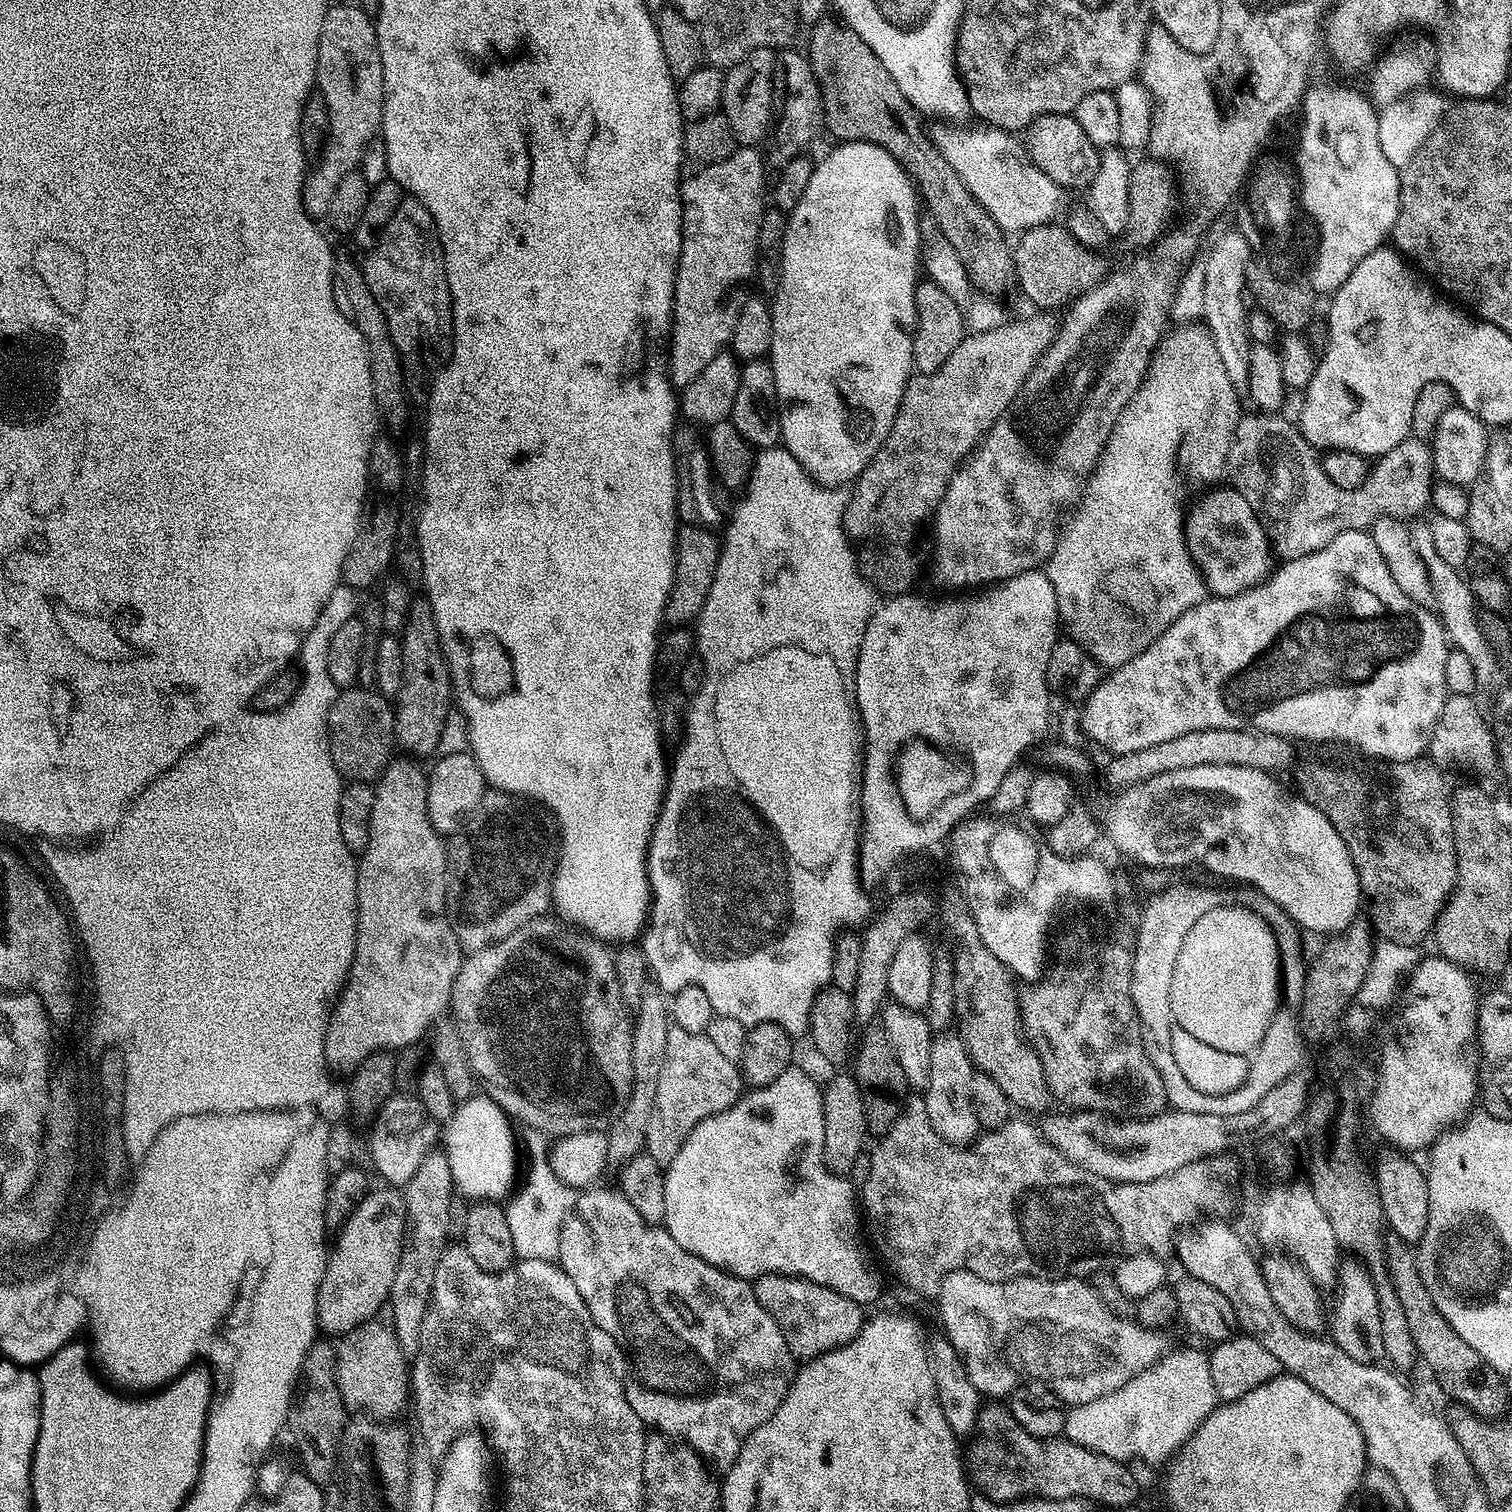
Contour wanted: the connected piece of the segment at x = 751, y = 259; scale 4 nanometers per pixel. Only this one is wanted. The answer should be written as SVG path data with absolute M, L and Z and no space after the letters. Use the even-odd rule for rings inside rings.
M740 146L722 162L705 164L692 177L680 185L682 202L682 250L676 267L674 306L672 307L672 331L666 344L668 354L668 375L677 389L687 388L718 353L725 351L732 343L735 323L739 312L750 297L748 287L756 280L756 247L758 226L766 211L766 184L764 168L766 160L756 153L752 146Z

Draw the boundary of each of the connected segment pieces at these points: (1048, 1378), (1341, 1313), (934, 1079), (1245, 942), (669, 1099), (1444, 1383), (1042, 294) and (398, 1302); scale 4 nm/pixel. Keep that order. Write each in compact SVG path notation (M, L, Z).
M958 1270L946 1274L940 1281L939 1300L943 1335L948 1337L954 1350L958 1350L970 1382L978 1386L984 1398L1004 1398L1015 1388L1043 1386L1068 1406L1094 1402L1118 1390L1118 1386L1126 1386L1130 1378L1156 1364L1170 1348L1163 1331L1144 1328L1135 1319L1116 1316L1087 1279L1075 1276L987 1280Z
M1344 1258L1338 1269L1338 1289L1340 1297L1330 1308L1330 1338L1350 1358L1363 1364L1375 1364L1385 1359L1382 1342L1382 1322L1378 1319L1378 1298L1374 1294L1374 1282L1364 1269L1363 1263L1356 1258Z
M948 1030L933 1039L930 1046L930 1082L923 1089L922 1095L930 1126L934 1126L937 1134L951 1144L973 1144L982 1132L970 1098L970 1078L973 1071L973 1062L968 1057L964 1039L960 1035Z
M1225 911L1212 912L1204 916L1195 928L1192 928L1183 952L1179 952L1178 962L1174 962L1174 978L1170 982L1170 1006L1172 1014L1178 1014L1175 1025L1181 1033L1192 1028L1194 1020L1204 1018L1204 1014L1226 1014L1226 1026L1218 1028L1218 1042L1214 1050L1226 1050L1230 1054L1252 1054L1260 1047L1262 1038L1282 1003L1282 977L1280 975L1280 948L1276 944L1276 935L1263 916L1249 916L1247 912L1238 912L1234 917L1236 924L1236 968L1240 971L1240 1012L1230 1010L1228 1004L1228 923L1230 917Z
M675 1026L666 1034L666 1058L658 1074L658 1094L646 1126L647 1155L667 1166L678 1154L682 1142L706 1118L726 1110L742 1095L742 1077L737 1061L725 1058L705 1033L691 1033Z
M1389 1235L1384 1242L1386 1250L1386 1266L1390 1278L1394 1282L1394 1290L1398 1293L1398 1302L1402 1302L1402 1310L1406 1313L1406 1322L1410 1325L1410 1338L1416 1347L1416 1355L1426 1367L1432 1371L1434 1379L1448 1396L1456 1399L1457 1405L1463 1406L1476 1416L1499 1418L1509 1411L1510 1393L1504 1385L1504 1377L1474 1346L1469 1346L1463 1338L1458 1338L1458 1330L1442 1318L1438 1306L1434 1306L1434 1298L1430 1298L1430 1290L1426 1290L1426 1282L1422 1282L1422 1274L1416 1265L1415 1251L1397 1236Z
M1063 223L1039 224L1019 233L1012 253L1014 280L1030 303L1040 310L1060 310L1072 303L1106 275L1104 260L1093 249L1079 244Z
M433 1150L426 1154L413 1178L402 1188L406 1206L406 1226L402 1254L398 1258L398 1271L386 1308L391 1314L423 1314L426 1316L428 1299L432 1296L432 1279L438 1258L450 1243L448 1231L452 1228L452 1196L454 1185L450 1162L443 1150Z

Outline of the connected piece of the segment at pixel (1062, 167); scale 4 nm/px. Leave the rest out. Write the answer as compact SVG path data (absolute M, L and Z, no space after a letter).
M1040 115L1025 131L1024 145L1036 166L1061 188L1087 189L1098 172L1101 151L1083 133L1075 115Z

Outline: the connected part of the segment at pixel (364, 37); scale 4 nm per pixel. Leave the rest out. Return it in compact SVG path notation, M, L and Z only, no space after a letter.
M333 3L322 22L317 73L332 104L332 150L329 146L324 168L308 180L308 209L312 212L329 211L341 176L359 165L360 153L382 128L384 75L376 41L376 25L369 13L352 4Z

